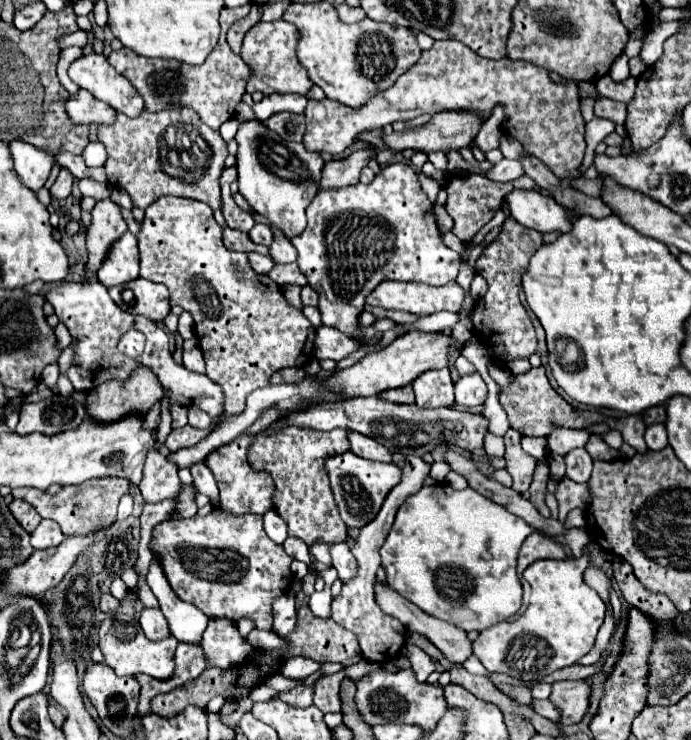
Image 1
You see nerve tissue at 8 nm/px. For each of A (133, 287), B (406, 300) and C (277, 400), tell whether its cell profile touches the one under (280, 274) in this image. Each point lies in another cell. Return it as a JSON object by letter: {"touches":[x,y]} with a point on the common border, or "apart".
{"A":"apart","B":"apart","C":"apart"}

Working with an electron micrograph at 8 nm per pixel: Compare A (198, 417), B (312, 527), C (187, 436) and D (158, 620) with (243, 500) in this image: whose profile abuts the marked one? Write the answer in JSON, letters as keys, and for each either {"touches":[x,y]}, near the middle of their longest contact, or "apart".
{"A":"apart","B":{"touches":[262,469]},"C":"apart","D":"apart"}

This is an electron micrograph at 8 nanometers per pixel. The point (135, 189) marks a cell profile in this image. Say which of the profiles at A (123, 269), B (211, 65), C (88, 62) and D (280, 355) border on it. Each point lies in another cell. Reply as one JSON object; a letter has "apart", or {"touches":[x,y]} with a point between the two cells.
{"A":"apart","B":{"touches":[185,108]},"C":{"touches":[128,115]},"D":{"touches":[183,197]}}

